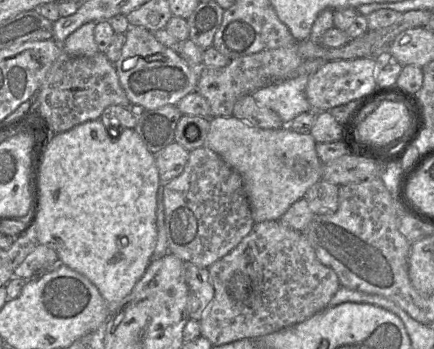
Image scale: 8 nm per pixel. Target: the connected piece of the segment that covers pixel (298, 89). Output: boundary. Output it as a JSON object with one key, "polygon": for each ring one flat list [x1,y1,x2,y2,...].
{"polygon":[[300,75,279,84,256,90,252,96,258,106,276,112,288,124,299,114,311,111,306,97,309,75]]}

